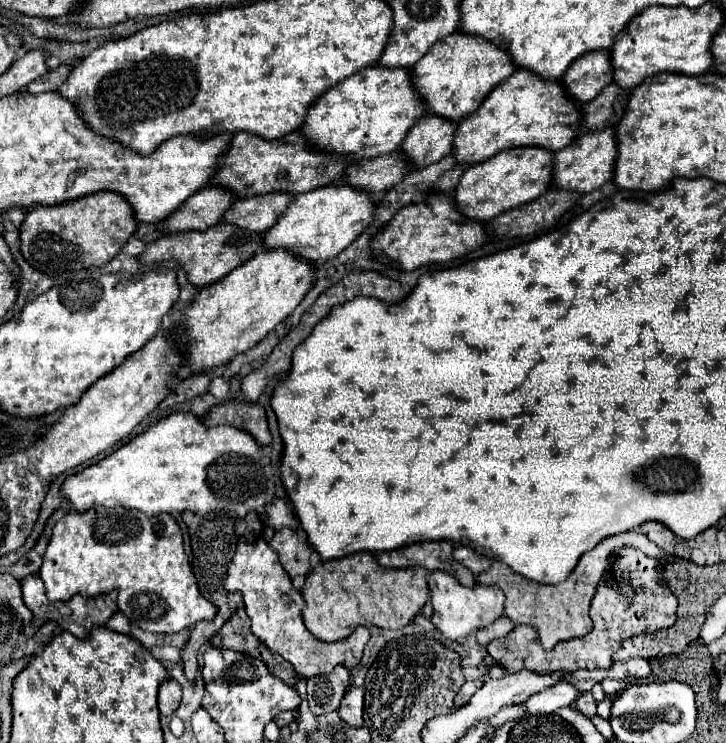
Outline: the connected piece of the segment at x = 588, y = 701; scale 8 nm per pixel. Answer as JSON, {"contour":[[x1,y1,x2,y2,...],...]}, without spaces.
{"contour":[[582,695,578,701,576,701,576,705,578,705,578,709,584,713,584,715,588,715,588,717,594,717,596,715,596,703,594,703,594,699,592,699,592,695]]}

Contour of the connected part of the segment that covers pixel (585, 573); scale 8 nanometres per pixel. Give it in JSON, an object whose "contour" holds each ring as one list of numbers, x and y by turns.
{"contour":[[628,531,628,533,620,533,620,535,614,535,614,537,608,537,608,539,600,541,592,551,588,551,580,557,580,563,576,565,576,569,570,573,570,577,566,581,552,587,552,585,538,585,534,581,528,581,526,577,514,573,508,565,504,565,500,561,494,561,494,559,488,559,488,557,482,557,476,551,472,551,464,545,456,547,452,555,460,565,468,567,476,575,476,581,480,585,498,585,506,593,504,615,508,619,512,619,516,625,520,625,520,623,532,625,540,635,542,647,548,651,560,641,568,641,568,639,574,639,574,637,584,637,586,633,592,631,592,619,588,615,588,609,590,609,590,601,596,593,596,587,602,579,602,573,606,569,606,557,608,557,610,551,620,549,624,545,638,547,646,555,656,557,656,559,672,557,670,553,664,553,660,547,656,547,652,541,648,541,640,531]]}

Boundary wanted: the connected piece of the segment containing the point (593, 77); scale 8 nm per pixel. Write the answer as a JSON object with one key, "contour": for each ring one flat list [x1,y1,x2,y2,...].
{"contour":[[596,49,576,59,576,63,572,63,568,71,562,75,562,83,578,103,588,103,608,83,612,83,612,75,614,71,612,71,610,51]]}

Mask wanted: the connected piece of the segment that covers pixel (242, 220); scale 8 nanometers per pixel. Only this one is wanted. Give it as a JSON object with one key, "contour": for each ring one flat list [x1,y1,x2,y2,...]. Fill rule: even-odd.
{"contour":[[274,191,248,199,238,199,224,215,224,221,236,223,250,231,268,231,278,223,278,217,294,201,294,193]]}

